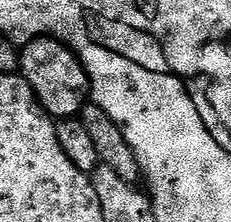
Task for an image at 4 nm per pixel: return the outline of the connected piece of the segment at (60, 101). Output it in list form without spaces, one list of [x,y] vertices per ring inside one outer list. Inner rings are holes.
[[[38,36],[20,49],[21,67],[19,75],[33,87],[37,103],[58,121],[80,117],[91,100],[91,85],[85,67],[66,44],[52,36]]]

